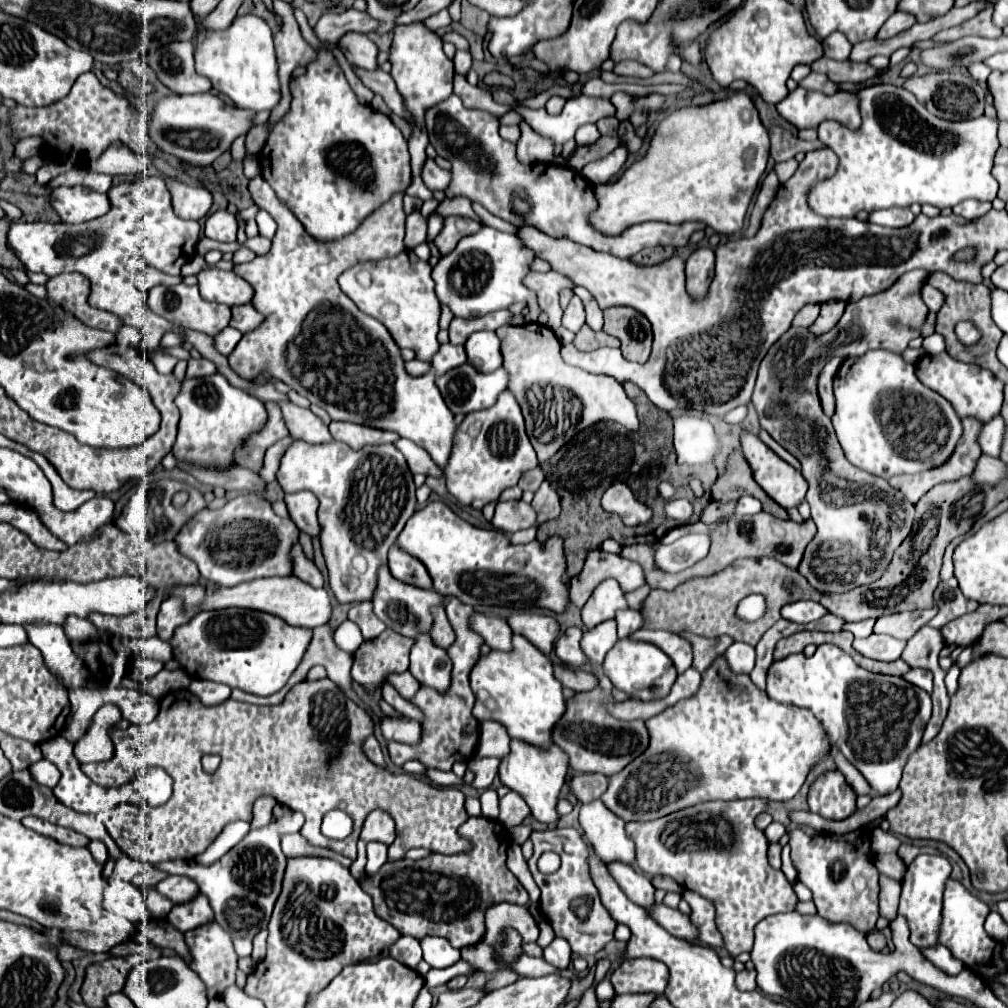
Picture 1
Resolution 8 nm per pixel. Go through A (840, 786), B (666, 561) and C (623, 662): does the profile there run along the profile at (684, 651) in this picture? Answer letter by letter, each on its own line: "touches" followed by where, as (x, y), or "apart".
A: apart
B: apart
C: touches (659, 648)

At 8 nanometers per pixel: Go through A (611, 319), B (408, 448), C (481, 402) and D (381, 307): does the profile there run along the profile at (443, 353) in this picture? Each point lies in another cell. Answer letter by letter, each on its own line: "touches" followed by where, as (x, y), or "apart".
A: apart
B: apart
C: touches (451, 369)
D: touches (435, 353)

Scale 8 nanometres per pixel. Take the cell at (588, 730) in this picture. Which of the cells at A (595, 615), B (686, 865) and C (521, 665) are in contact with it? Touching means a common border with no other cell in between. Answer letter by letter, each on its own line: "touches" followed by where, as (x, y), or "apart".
A: apart
B: apart
C: touches (557, 721)

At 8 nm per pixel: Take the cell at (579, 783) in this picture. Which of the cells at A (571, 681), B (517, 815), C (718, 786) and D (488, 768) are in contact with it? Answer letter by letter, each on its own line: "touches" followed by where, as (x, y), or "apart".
A: apart
B: apart
C: touches (605, 789)
D: apart

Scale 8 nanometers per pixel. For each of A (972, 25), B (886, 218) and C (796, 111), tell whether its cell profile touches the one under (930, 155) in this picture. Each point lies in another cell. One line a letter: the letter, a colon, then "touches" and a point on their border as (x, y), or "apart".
A: apart
B: touches (889, 207)
C: touches (845, 125)

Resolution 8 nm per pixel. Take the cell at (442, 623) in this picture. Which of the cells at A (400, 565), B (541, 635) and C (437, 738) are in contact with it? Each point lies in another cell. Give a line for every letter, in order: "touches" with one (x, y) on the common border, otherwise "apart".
A: apart
B: apart
C: touches (450, 625)

